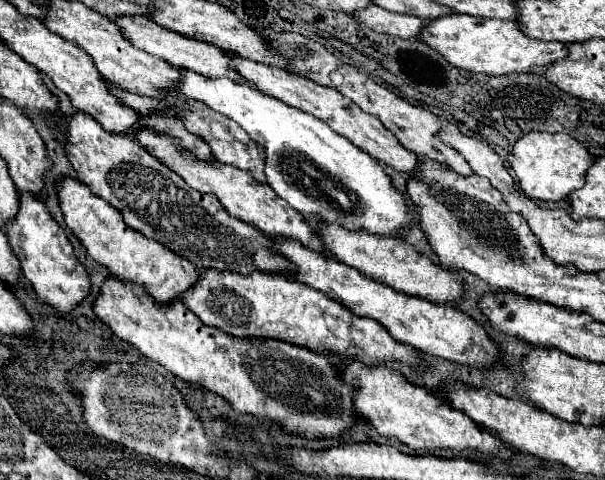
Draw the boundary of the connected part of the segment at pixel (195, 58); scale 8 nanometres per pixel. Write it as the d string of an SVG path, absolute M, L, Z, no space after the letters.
M139 16L139 18L117 18L115 22L123 30L123 36L131 38L131 42L135 42L135 46L139 46L141 50L145 50L145 52L149 52L153 56L165 58L173 66L197 72L197 74L201 74L205 78L229 78L235 84L245 84L245 86L255 88L253 82L247 82L237 70L233 70L229 66L231 54L219 50L217 46L207 46L205 42L195 42L195 38L183 38L181 34L175 34L175 32L171 32L171 30L155 24L153 20L143 18L143 16Z

